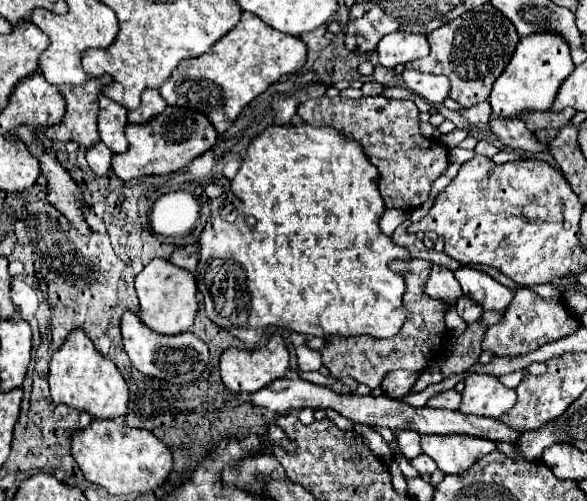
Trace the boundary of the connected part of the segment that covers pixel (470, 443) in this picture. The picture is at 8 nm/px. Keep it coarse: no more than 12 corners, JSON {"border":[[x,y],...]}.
{"border":[[422,435],[442,473],[462,473],[496,449],[472,435]]}

